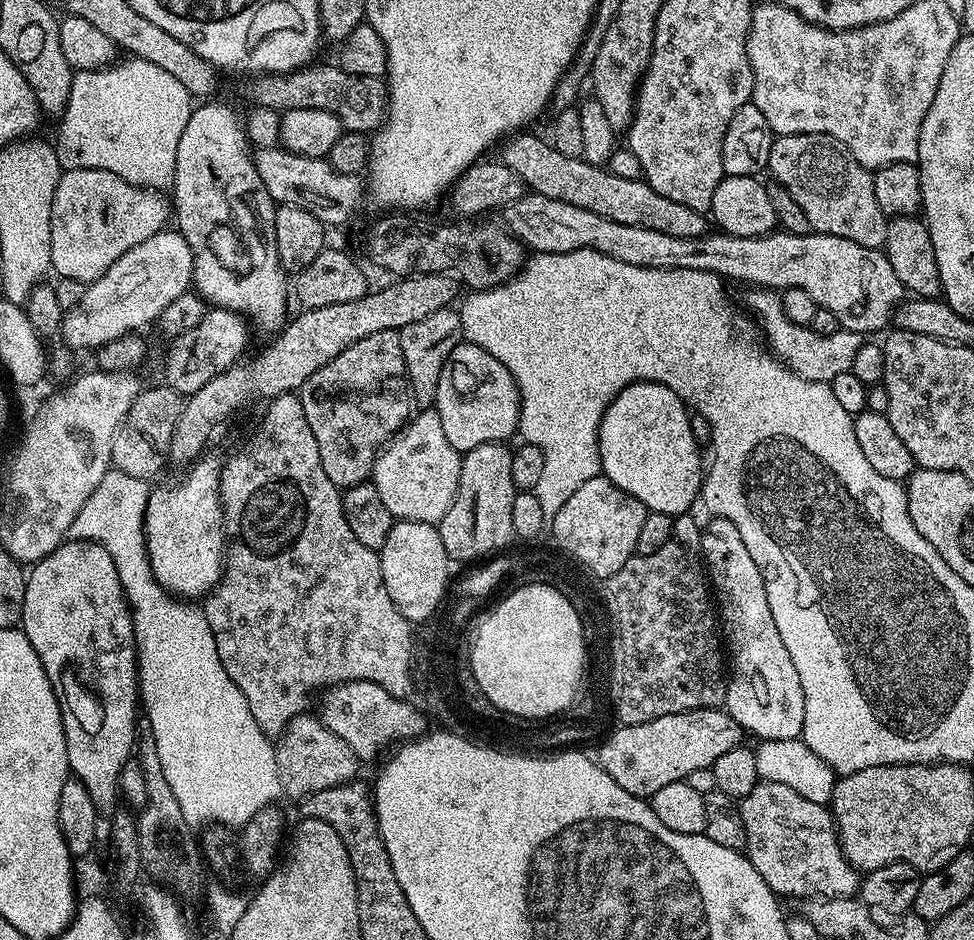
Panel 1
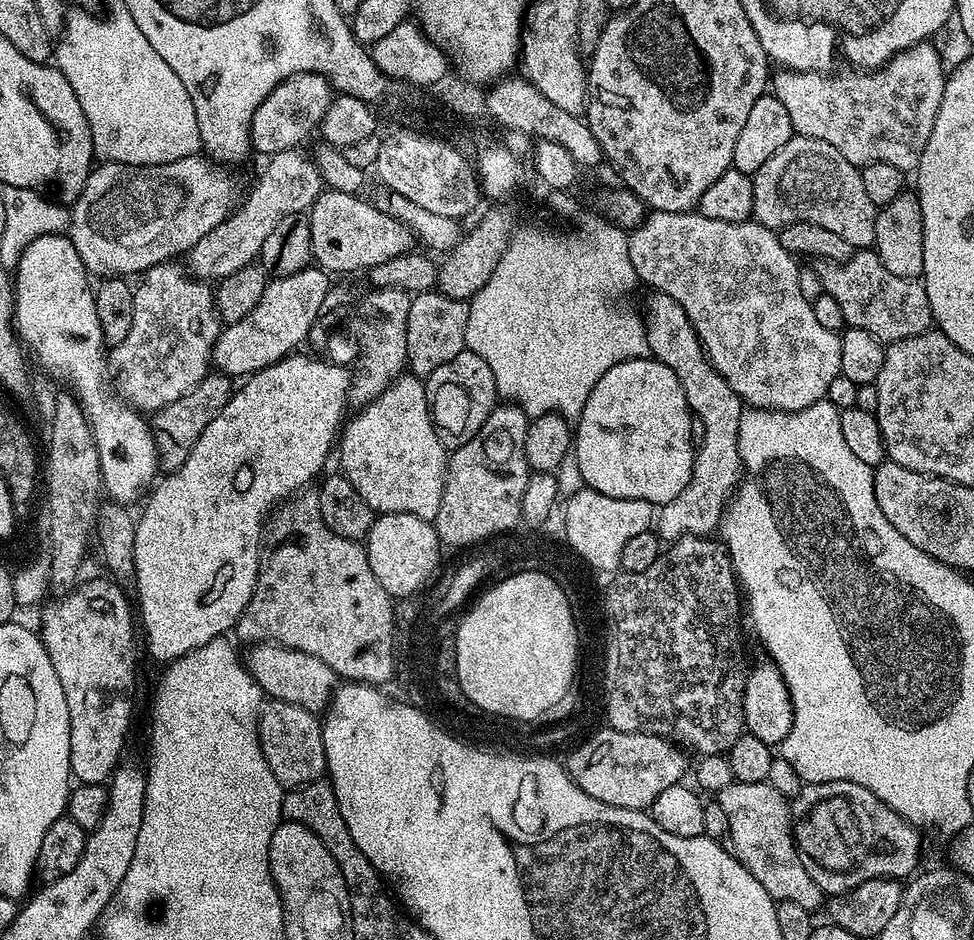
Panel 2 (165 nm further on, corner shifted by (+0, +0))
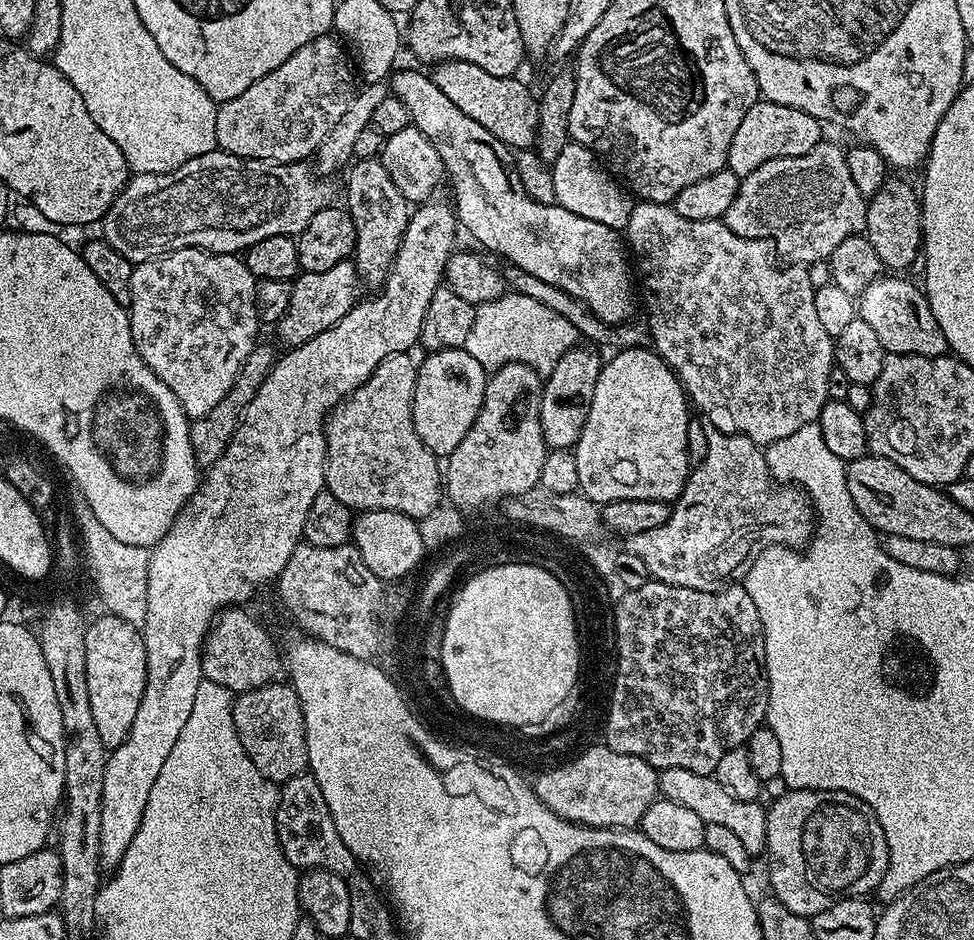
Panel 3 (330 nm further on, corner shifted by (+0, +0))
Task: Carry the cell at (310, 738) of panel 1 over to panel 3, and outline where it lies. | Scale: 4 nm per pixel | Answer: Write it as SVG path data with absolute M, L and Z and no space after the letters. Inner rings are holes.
M277 682L239 693L232 701L232 713L234 730L238 730L242 750L246 750L250 762L262 770L267 780L280 786L308 768L304 715L291 683Z

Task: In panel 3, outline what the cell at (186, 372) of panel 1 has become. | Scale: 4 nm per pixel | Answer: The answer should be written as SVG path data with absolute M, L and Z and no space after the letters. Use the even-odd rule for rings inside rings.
M351 259L338 262L338 266L330 266L330 270L300 272L291 281L291 285L290 306L286 308L286 314L278 325L280 340L288 348L296 348L310 338L322 334L322 330L330 330L330 326L341 320L362 296L362 281Z

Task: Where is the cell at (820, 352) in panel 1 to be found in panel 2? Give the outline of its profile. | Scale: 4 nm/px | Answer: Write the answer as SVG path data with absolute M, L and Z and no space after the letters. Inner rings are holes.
M652 210L637 228L631 229L628 253L641 285L653 284L655 291L665 292L686 310L686 318L690 318L708 361L726 378L730 390L738 393L745 405L773 412L798 412L827 397L830 382L841 375L840 333L825 330L819 324L812 302L802 296L798 286L797 257L786 251L773 229L753 219L718 222L718 218L706 218L696 210Z

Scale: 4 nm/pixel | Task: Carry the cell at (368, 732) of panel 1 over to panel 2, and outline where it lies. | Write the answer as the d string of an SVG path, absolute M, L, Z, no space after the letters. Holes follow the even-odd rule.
M256 642L246 652L246 667L252 678L258 682L265 697L290 702L290 706L302 706L308 712L323 713L331 704L338 687L335 668L326 666L322 658L306 654L302 650L287 648L275 642Z

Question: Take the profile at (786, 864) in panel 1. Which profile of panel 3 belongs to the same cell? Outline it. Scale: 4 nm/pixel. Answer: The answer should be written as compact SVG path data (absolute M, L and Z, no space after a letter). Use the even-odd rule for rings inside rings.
M666 768L659 773L658 792L663 799L678 802L678 806L690 806L690 810L694 810L694 814L698 814L698 818L702 818L705 824L727 826L733 834L742 838L742 846L746 846L748 852L759 854L765 851L768 821L765 805L755 800L738 802L731 794L726 794L722 786L718 786L715 775L703 776L694 774L694 770Z

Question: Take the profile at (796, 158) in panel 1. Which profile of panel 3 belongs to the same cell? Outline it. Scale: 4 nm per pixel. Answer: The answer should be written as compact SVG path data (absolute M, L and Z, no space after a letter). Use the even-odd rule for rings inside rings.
M821 142L814 146L814 150L810 150L810 154L798 154L794 158L774 158L758 166L754 174L741 179L738 194L734 202L730 202L730 210L726 210L724 215L724 225L742 238L771 242L775 251L788 264L809 266L819 260L827 261L828 255L842 242L846 242L846 238L861 235L867 226L869 201L858 194L858 186L854 186L854 181L850 179L844 153L843 147Z

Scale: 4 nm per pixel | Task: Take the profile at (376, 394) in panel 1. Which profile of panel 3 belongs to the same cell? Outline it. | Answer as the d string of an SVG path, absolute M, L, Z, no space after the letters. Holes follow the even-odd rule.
M383 159L359 160L347 169L348 172L348 204L346 211L356 227L356 250L354 263L356 273L361 281L372 290L379 289L392 268L394 258L398 254L398 246L404 237L408 225L410 205L408 199L390 178L390 170L386 170Z

